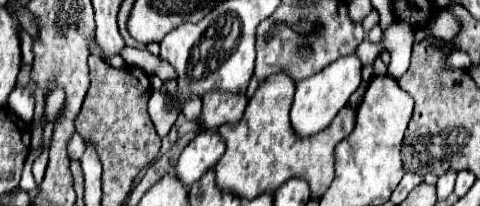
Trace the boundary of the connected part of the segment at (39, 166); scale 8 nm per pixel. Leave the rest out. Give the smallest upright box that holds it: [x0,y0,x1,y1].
[33,148,49,182]

